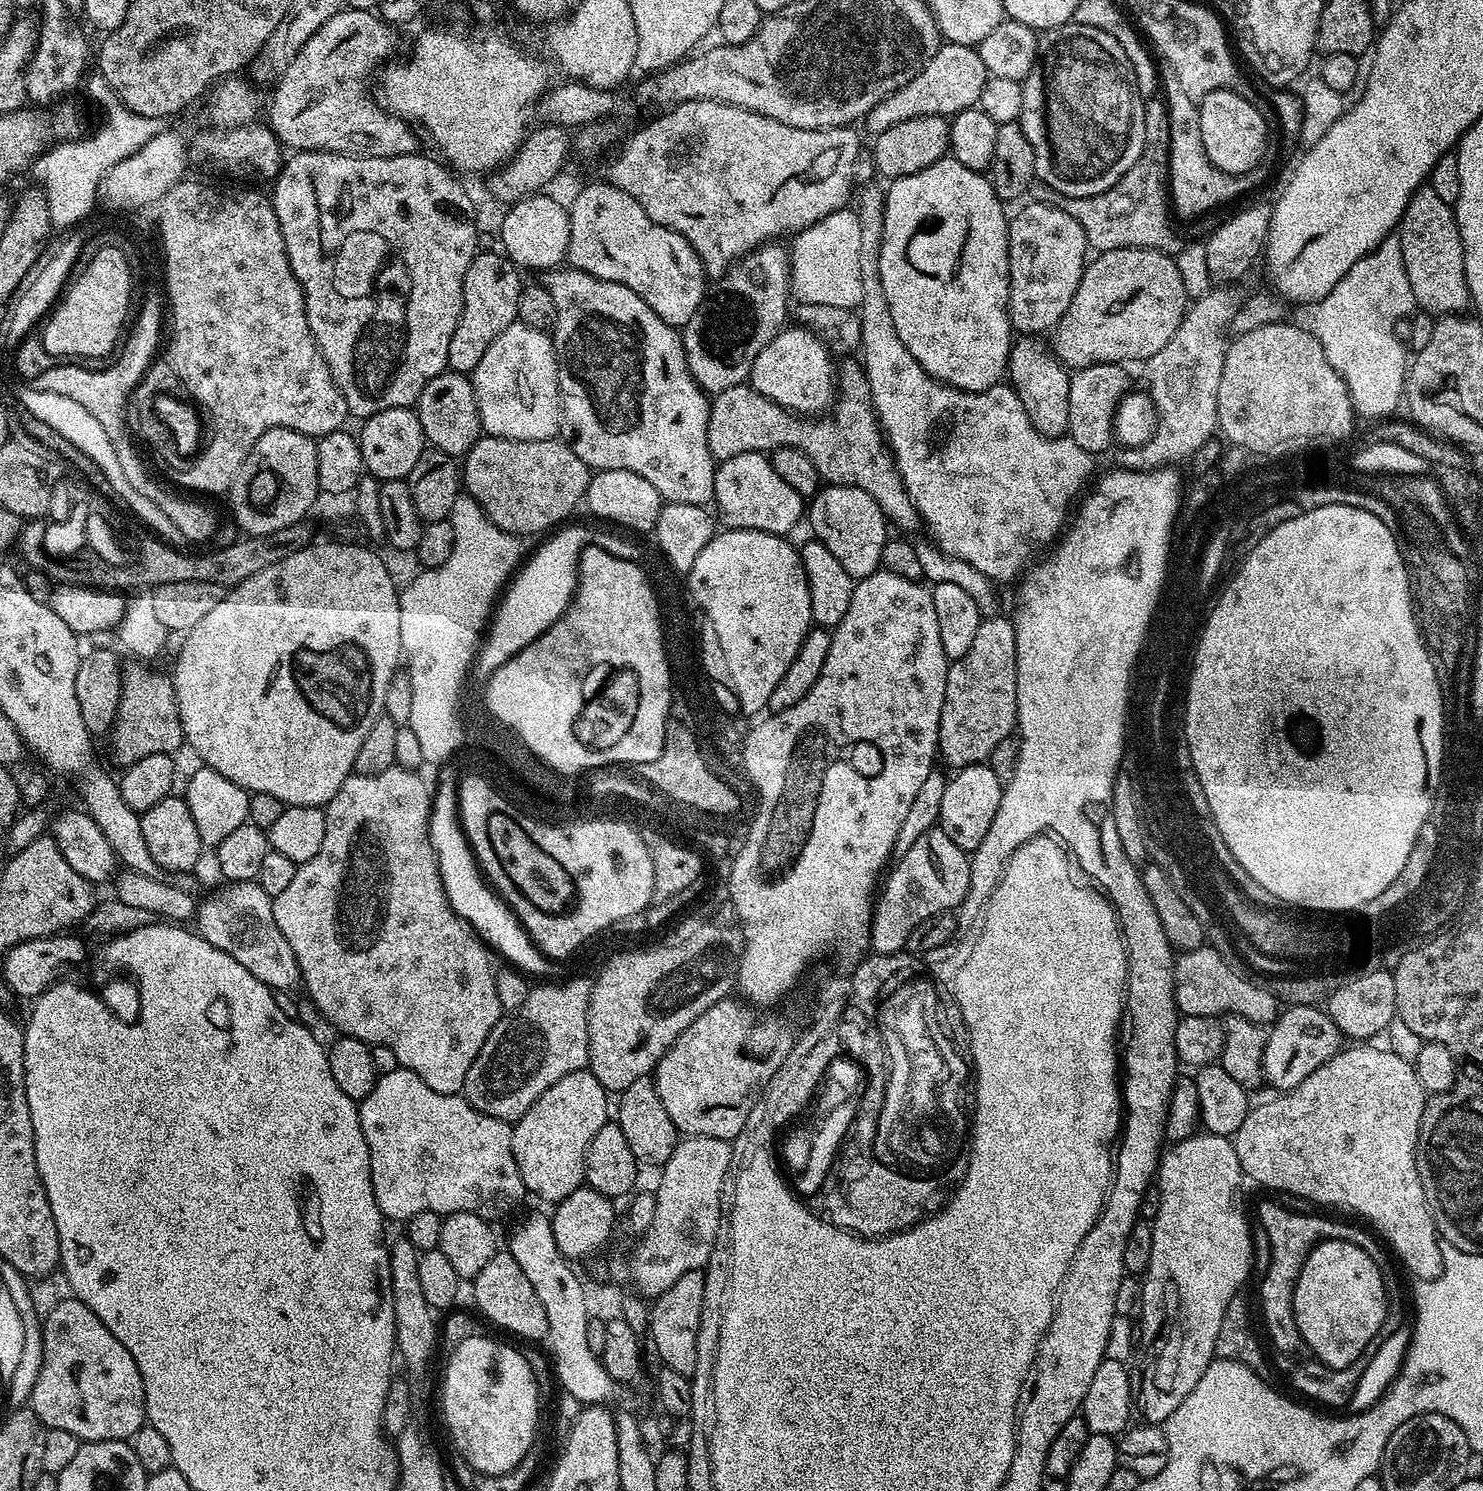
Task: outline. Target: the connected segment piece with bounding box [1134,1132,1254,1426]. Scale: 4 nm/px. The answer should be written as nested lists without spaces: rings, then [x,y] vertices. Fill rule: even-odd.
[[[1197,1132],[1190,1139],[1171,1145],[1160,1158],[1157,1168],[1156,1191],[1159,1194],[1158,1214],[1151,1221],[1153,1253],[1150,1265],[1142,1276],[1142,1287],[1138,1299],[1138,1327],[1141,1338],[1138,1343],[1138,1375],[1134,1380],[1134,1408],[1140,1412],[1145,1421],[1157,1426],[1170,1420],[1174,1410],[1178,1410],[1178,1398],[1172,1400],[1152,1400],[1148,1398],[1148,1320],[1158,1324],[1166,1310],[1178,1308],[1182,1298],[1188,1294],[1196,1298],[1232,1298],[1239,1295],[1240,1289],[1253,1271],[1253,1254],[1251,1225],[1244,1210],[1242,1198],[1241,1162],[1238,1160],[1235,1143],[1226,1136]]]

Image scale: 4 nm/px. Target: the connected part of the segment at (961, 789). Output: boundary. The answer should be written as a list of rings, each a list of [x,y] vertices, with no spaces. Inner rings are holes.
[[[987,762],[961,768],[953,776],[956,777],[948,780],[946,794],[942,794],[938,827],[946,834],[946,838],[950,838],[950,842],[954,842],[954,846],[971,854],[982,842],[982,838],[986,838],[986,830],[990,830],[998,802],[1002,802],[1004,784]]]

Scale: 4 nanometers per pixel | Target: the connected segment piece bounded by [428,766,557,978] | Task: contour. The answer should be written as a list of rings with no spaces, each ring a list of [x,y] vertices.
[[[444,766],[439,769],[440,777],[434,780],[434,791],[432,792],[432,815],[428,817],[428,833],[432,839],[432,845],[438,858],[438,866],[442,874],[444,889],[448,895],[448,904],[459,916],[476,931],[476,935],[484,941],[485,945],[493,953],[501,952],[505,956],[507,963],[521,973],[532,976],[544,976],[540,978],[552,978],[556,972],[557,961],[549,958],[536,947],[536,944],[528,937],[528,932],[521,926],[520,919],[512,913],[511,908],[500,899],[499,895],[490,887],[487,879],[482,875],[482,869],[476,862],[471,844],[468,843],[467,836],[464,835],[463,827],[460,823],[460,793],[458,791],[458,772],[455,767]]]

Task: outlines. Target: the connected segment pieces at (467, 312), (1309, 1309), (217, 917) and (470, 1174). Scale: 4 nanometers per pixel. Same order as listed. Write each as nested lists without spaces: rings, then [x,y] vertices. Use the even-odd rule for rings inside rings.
[[[477,251],[464,279],[464,301],[454,338],[450,338],[448,368],[470,374],[482,362],[482,354],[490,350],[490,342],[518,320],[518,298],[522,287],[521,269],[507,256],[496,252]]]
[[[1323,1240],[1312,1250],[1296,1276],[1292,1295],[1296,1328],[1306,1342],[1308,1352],[1327,1368],[1350,1366],[1363,1352],[1369,1351],[1370,1345],[1381,1335],[1380,1327],[1388,1316],[1388,1303],[1390,1297],[1384,1288],[1384,1273],[1377,1257],[1345,1240]]]
[[[255,881],[231,883],[222,892],[202,900],[197,907],[194,924],[197,933],[223,953],[230,954],[250,974],[272,989],[273,993],[293,991],[301,983],[298,958],[286,942],[286,934],[278,930],[274,919],[273,897]]]
[[[399,1067],[390,1074],[379,1075],[374,1090],[358,1107],[363,1136],[370,1150],[375,1201],[385,1219],[406,1222],[418,1213],[445,1216],[474,1212],[484,1220],[497,1222],[512,1213],[526,1197],[528,1191],[514,1160],[511,1125],[474,1110],[461,1095],[431,1090],[418,1074]]]

